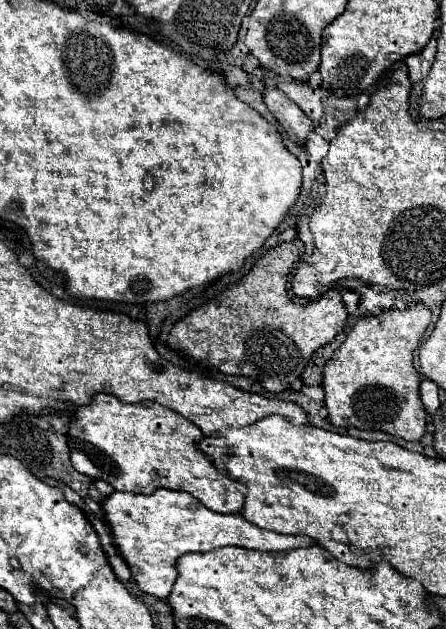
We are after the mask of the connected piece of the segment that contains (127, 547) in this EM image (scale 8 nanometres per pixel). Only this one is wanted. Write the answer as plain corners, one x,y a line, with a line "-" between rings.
155,490
153,494
133,494
133,492
111,492
101,502
103,516
107,520
109,534
113,538
113,546
121,554
121,558
127,562
137,586
141,592
151,594
155,598
165,600
173,588
173,582
177,578
175,562
181,554
187,552
213,552
225,546
243,546
251,550
263,550
263,552
279,552
279,550
291,550
301,546
311,546
313,540
307,536
283,536
279,532
267,532
251,522
247,522
241,514
219,514
209,508
205,508
195,496
187,492
171,492
171,490

